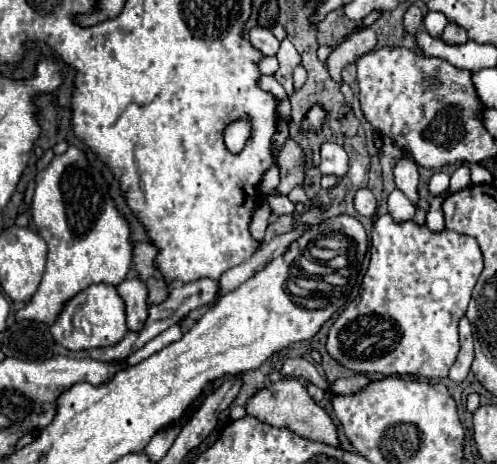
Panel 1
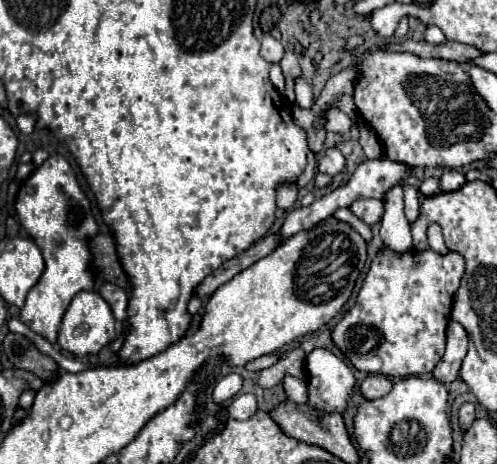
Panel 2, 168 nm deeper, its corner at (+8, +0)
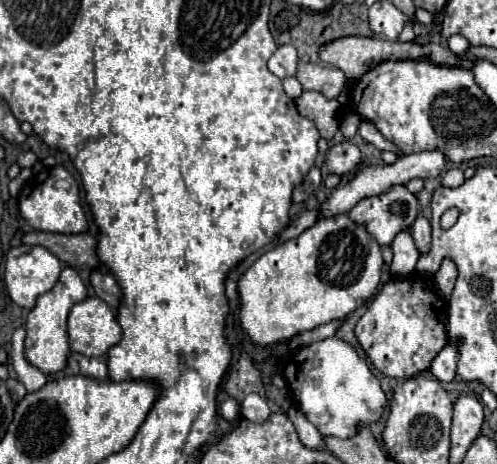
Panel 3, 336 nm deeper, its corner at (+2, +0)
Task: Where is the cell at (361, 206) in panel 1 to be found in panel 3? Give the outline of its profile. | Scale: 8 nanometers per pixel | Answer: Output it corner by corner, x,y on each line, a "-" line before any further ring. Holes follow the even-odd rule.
400,184
392,186
392,188
390,188
388,192
384,192
384,194
378,194
378,196
370,196
370,198
360,200
360,202
348,212
348,216
350,216
356,224
364,226
364,228
378,240
380,246
390,246
396,234
400,234
400,232
404,232
404,230
410,230
418,214
420,214
418,196
412,194
406,186
400,186

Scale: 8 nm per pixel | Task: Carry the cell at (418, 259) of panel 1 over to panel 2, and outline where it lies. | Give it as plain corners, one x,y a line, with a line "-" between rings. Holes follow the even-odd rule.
382,248
374,256
366,280
358,292
358,312
354,312
352,316
342,316
342,320
332,330
332,342
352,362
354,368
368,374
384,374
388,378
430,374
446,350
446,326
452,312
452,300
464,276
464,268
464,256
452,250
442,256
430,248
422,252
416,252
412,248
402,254
396,254
390,248

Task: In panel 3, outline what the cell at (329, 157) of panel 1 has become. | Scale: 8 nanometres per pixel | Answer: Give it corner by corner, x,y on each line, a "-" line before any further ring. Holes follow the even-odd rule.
344,140
340,144
334,144
326,154
328,172
340,174
340,176
346,174
346,172
352,172
360,162
362,162
360,148
352,142
348,142
348,140

